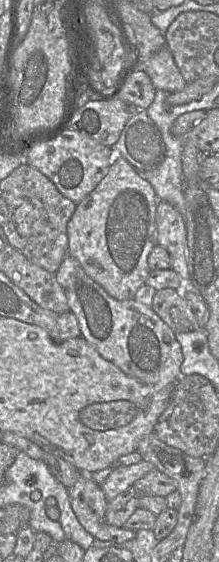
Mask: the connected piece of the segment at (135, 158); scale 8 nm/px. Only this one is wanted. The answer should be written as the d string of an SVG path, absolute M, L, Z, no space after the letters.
M140 110L129 118L119 140L112 147L118 149L137 171L153 171L166 158L166 144L147 110Z

